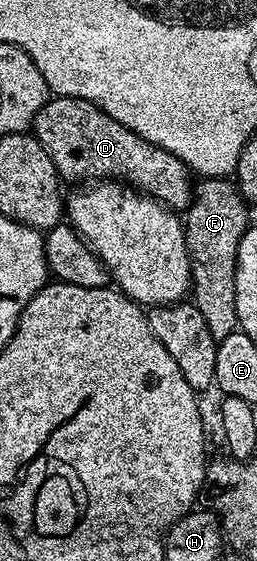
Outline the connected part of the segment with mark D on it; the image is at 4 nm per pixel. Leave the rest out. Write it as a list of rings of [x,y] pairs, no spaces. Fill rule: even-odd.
[[[64,95],[48,98],[47,104],[39,110],[35,118],[33,134],[45,149],[45,153],[49,153],[60,180],[67,182],[68,179],[69,182],[75,183],[71,185],[83,185],[88,181],[111,181],[118,177],[134,190],[151,196],[152,199],[156,199],[164,207],[169,207],[176,213],[186,212],[191,206],[193,175],[189,168],[177,157],[173,157],[173,153],[160,147],[154,147],[137,133],[125,129],[125,125],[113,121],[109,113],[105,113],[89,101]]]

